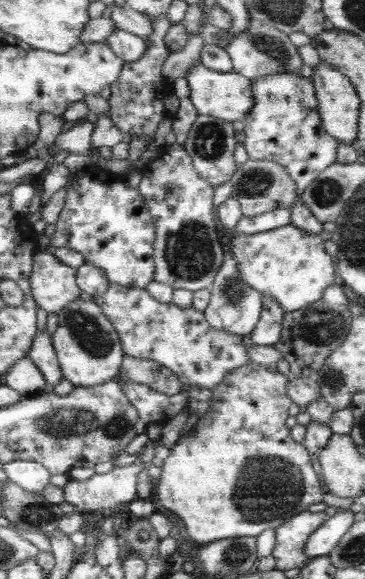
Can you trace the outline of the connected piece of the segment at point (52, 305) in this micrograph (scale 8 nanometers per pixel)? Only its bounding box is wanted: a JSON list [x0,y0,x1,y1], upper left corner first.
[32,249,81,314]

